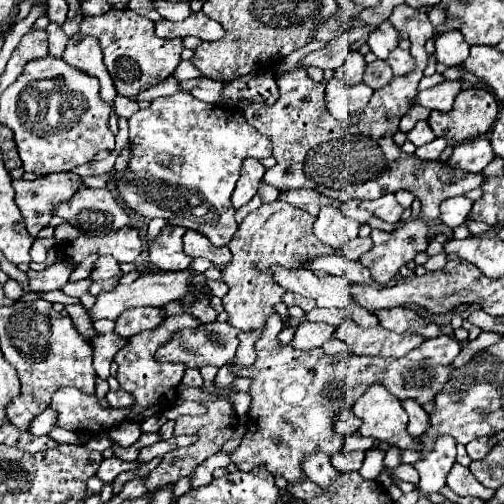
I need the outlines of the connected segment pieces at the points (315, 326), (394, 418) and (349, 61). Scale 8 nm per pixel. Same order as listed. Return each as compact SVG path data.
M303 321L293 337L293 347L295 349L313 349L313 347L321 347L327 339L331 339L335 333L335 327L327 325L327 323L311 323L311 321Z
M373 383L355 403L353 411L363 419L363 425L359 427L361 435L381 439L401 449L421 449L421 443L407 433L407 411L383 385Z
M351 51L349 57L343 61L341 67L335 69L335 77L347 85L357 85L361 83L361 77L363 77L363 71L365 71L365 59L361 53L357 51Z

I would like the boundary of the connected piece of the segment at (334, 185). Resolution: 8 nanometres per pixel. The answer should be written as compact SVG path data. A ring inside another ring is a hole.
M405 3L393 9L389 23L400 34L409 35L411 53L417 61L417 73L393 77L389 85L375 91L359 119L337 121L331 117L325 105L325 85L313 81L303 67L277 77L279 99L273 105L251 103L243 109L243 113L249 125L273 141L273 157L277 159L277 165L267 169L263 181L279 191L313 189L325 197L345 203L349 199L377 199L387 191L405 189L421 201L423 219L437 221L439 205L445 199L465 195L467 191L481 187L485 175L467 173L441 161L425 161L417 155L407 155L399 145L395 145L395 141L389 141L395 135L395 123L399 123L399 119L413 107L417 85L423 77L423 69L427 67L425 41L435 35L427 13L415 11ZM341 169L347 169L347 173L341 173Z

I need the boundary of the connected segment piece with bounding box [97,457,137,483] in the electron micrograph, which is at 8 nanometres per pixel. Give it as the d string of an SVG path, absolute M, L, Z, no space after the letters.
M109 457L109 459L103 459L99 471L97 471L97 477L103 481L103 483L111 483L119 473L123 471L135 471L137 469L137 463L125 463L117 457Z

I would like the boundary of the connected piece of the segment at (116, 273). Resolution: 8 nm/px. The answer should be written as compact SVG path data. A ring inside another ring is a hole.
M111 255L99 257L95 269L91 271L91 279L93 279L93 285L89 287L91 295L99 295L101 291L111 291L113 287L117 287L121 279L121 269L117 259Z

